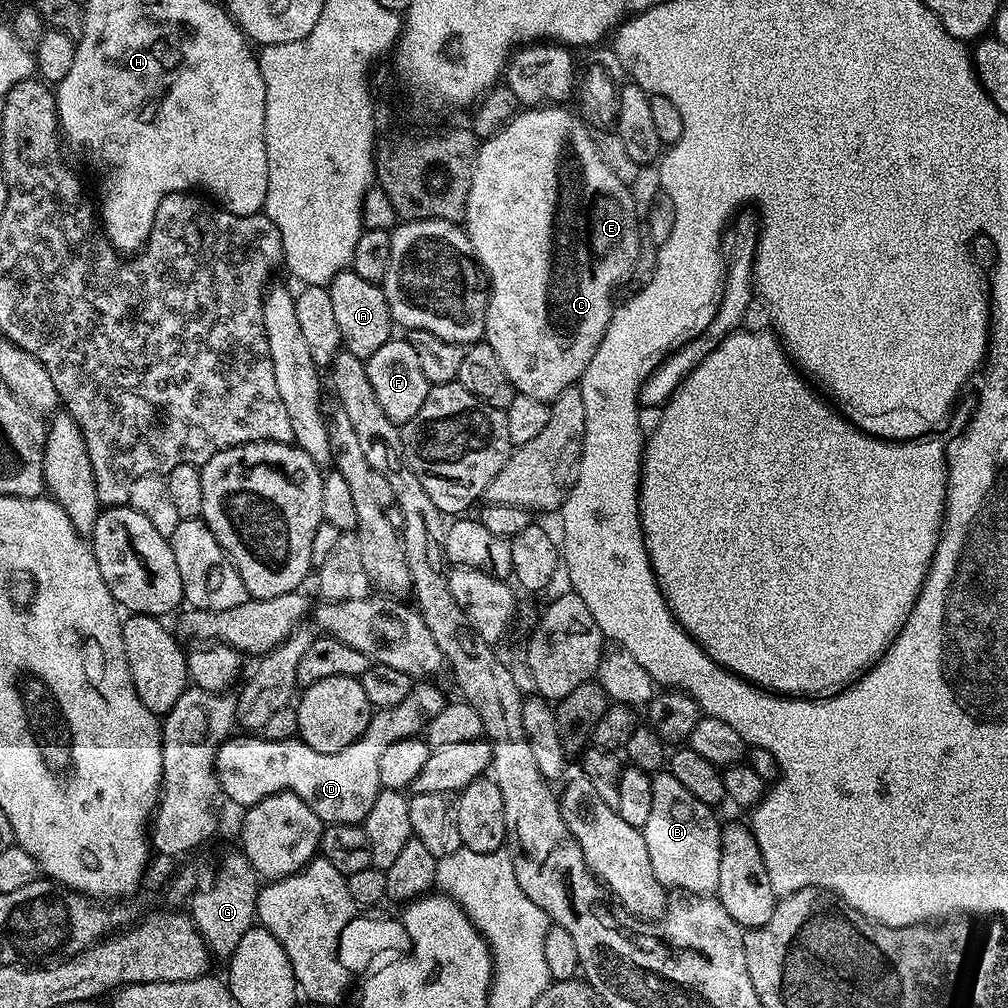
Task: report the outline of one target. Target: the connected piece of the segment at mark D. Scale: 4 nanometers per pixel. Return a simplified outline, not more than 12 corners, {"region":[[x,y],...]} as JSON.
{"region":[[432,682],[334,754],[252,734],[216,750],[247,810],[293,792],[329,824],[363,825],[378,762],[444,709]]}

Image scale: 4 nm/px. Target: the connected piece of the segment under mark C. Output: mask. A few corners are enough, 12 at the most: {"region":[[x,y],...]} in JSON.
{"region":[[568,106],[483,141],[463,218],[483,339],[517,393],[573,387],[628,252],[588,252],[629,185]]}

